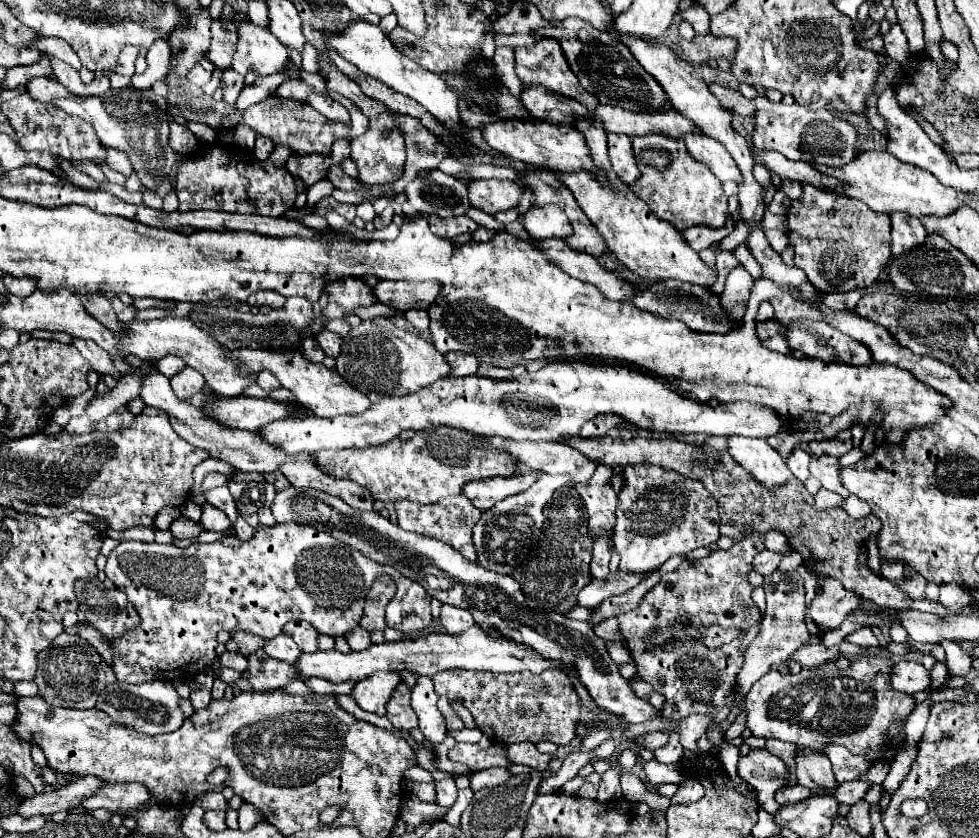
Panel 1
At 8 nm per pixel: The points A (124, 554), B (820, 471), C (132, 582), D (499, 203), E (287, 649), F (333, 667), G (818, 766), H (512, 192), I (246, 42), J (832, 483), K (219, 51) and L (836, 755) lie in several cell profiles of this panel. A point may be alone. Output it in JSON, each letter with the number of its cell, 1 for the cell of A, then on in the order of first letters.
{"A":1,"B":2,"C":1,"D":3,"E":4,"F":5,"G":6,"H":3,"I":7,"J":2,"K":8,"L":9}

